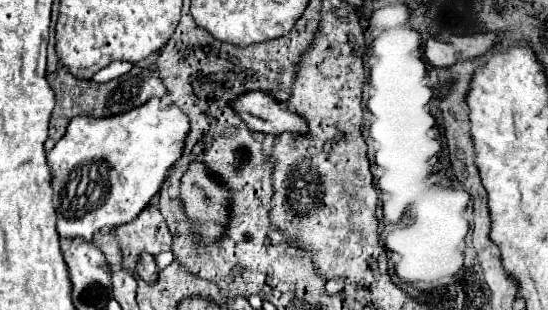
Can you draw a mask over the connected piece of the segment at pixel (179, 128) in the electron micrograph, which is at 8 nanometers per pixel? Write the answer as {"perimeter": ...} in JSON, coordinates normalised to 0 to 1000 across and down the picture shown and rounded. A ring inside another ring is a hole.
{"perimeter":[[[292,323],[266,329],[266,342],[245,348],[230,368],[208,381],[157,381],[139,374],[120,432],[102,458],[88,497],[88,535],[95,555],[95,606],[106,632],[106,755],[109,768],[150,768],[168,774],[175,748],[208,742],[223,723],[237,723],[252,690],[270,665],[277,632],[292,613],[303,555],[328,510],[336,477],[336,445],[343,432],[343,381],[332,355],[321,355],[318,335],[296,342]],[[168,490],[212,490],[212,703],[157,703],[161,652],[153,632],[153,600],[146,548],[175,529],[179,510],[168,510]],[[99,497],[109,497],[106,529]]]}

